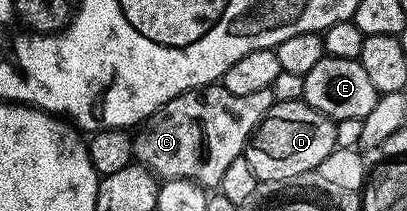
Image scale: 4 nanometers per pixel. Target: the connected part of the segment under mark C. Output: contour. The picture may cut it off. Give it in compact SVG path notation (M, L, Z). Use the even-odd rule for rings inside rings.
M220 82L194 88L157 108L137 129L134 159L163 181L195 180L207 190L217 189L224 170L245 153L255 128L275 102L269 88L256 94L231 94Z

